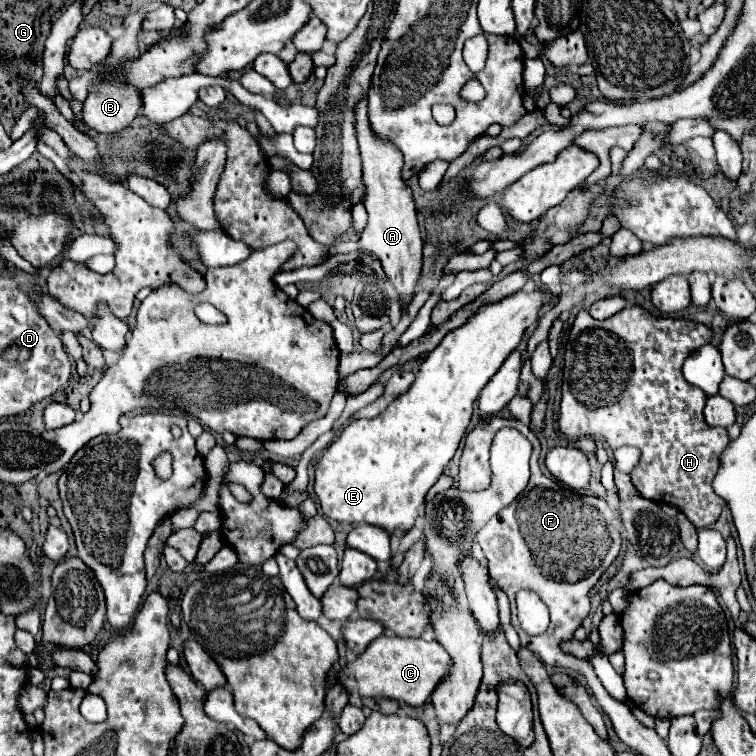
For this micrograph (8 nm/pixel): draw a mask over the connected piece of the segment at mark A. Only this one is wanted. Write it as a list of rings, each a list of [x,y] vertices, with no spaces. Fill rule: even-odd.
[[[367,98],[359,100],[357,104],[357,140],[361,148],[361,160],[363,160],[363,182],[367,188],[365,208],[369,214],[367,228],[363,236],[357,242],[355,250],[371,250],[381,260],[381,266],[391,280],[401,308],[407,308],[415,296],[415,284],[421,274],[423,264],[423,238],[417,222],[417,212],[411,196],[411,188],[401,178],[403,168],[403,156],[401,152],[387,140],[381,140],[371,132],[371,126],[367,124]]]

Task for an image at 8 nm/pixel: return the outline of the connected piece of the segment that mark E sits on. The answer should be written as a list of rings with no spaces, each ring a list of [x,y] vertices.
[[[545,286],[523,288],[499,302],[479,308],[463,326],[449,332],[441,344],[429,352],[427,360],[421,364],[417,380],[413,386],[401,394],[395,402],[389,404],[385,412],[371,420],[353,420],[337,440],[325,450],[323,458],[315,468],[315,494],[323,508],[323,514],[337,522],[347,524],[375,524],[389,534],[399,528],[401,532],[411,530],[417,516],[423,510],[423,500],[427,490],[443,474],[445,466],[453,458],[461,436],[473,414],[473,404],[479,398],[479,392],[491,380],[491,376],[501,368],[507,356],[517,350],[525,332],[539,320],[541,308],[555,302],[555,294]]]

